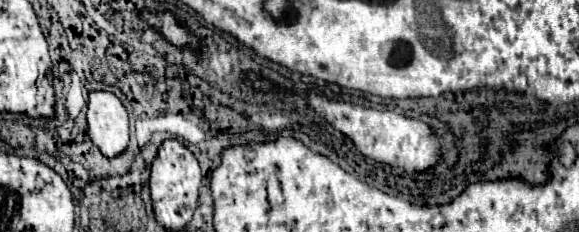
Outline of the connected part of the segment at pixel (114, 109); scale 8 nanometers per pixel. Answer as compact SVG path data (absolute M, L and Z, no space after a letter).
M92 92L88 102L88 134L106 158L116 158L128 148L128 112L110 92Z

